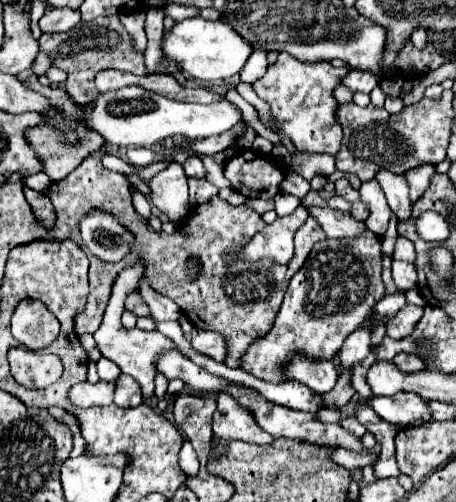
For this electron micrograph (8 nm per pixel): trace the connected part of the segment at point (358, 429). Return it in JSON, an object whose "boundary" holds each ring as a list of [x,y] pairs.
{"boundary":[[[347,417],[347,419],[343,419],[343,421],[341,421],[341,427],[343,427],[343,429],[347,429],[349,433],[353,433],[353,435],[355,435],[355,437],[359,437],[359,439],[361,439],[361,437],[363,437],[363,433],[367,431],[367,429],[365,429],[365,427],[355,419],[355,417]]]}

